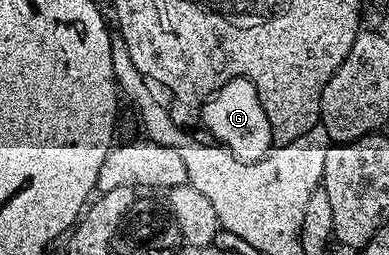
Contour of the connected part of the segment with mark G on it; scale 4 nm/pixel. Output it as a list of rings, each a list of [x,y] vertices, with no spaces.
[[[245,77],[228,80],[217,93],[211,95],[200,111],[201,124],[221,146],[224,146],[236,160],[242,163],[261,161],[271,152],[274,142],[270,131],[270,121],[262,110],[257,89]]]

